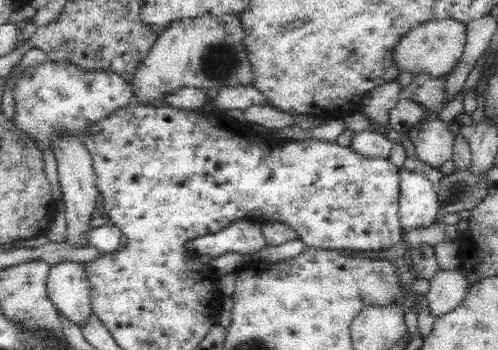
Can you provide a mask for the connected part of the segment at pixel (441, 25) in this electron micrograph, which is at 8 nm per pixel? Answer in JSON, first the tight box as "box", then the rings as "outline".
{"box":[390,19,467,77],"outline":[[[455,19],[426,22],[405,31],[390,55],[399,72],[428,73],[430,77],[447,75],[462,56],[467,37],[467,26]]]}

